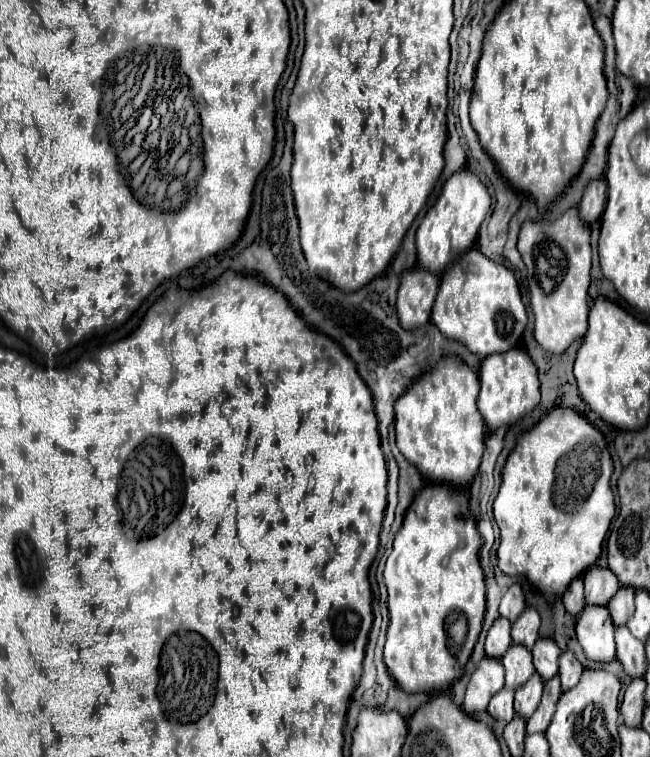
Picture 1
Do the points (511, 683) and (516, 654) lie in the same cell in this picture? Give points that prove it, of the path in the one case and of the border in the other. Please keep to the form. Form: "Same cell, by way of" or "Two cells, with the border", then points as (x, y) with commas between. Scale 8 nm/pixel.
Same cell, by way of (512, 669)

